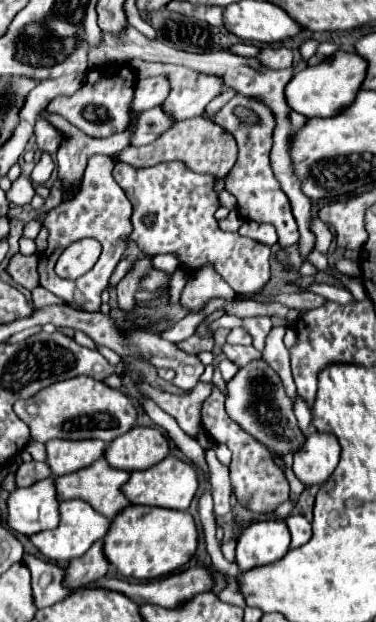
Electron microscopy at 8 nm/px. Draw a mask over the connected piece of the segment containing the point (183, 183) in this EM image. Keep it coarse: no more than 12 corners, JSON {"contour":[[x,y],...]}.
{"contour":[[182,161],[114,165],[132,241],[216,263],[234,291],[270,279],[270,247],[224,233],[216,179]]}

